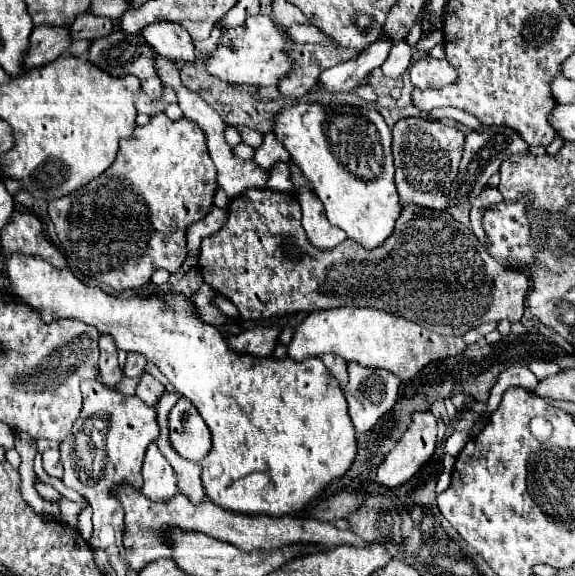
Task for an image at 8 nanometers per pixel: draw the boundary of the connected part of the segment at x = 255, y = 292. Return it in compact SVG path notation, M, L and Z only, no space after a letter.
M250 188L244 194L240 194L240 196L230 200L230 204L228 204L228 220L222 226L222 230L202 240L200 254L198 254L198 268L200 268L202 276L204 276L204 282L214 292L226 296L238 308L242 320L264 320L264 318L270 318L270 316L284 316L284 314L292 314L292 312L306 312L306 314L310 314L310 312L322 312L322 310L342 308L342 306L358 306L358 308L370 306L370 308L376 308L376 310L384 310L384 312L390 312L390 314L402 316L402 318L406 318L410 322L416 322L422 328L438 332L438 334L464 336L468 330L472 330L472 328L476 328L476 326L480 326L484 322L498 322L498 320L520 322L520 318L524 314L524 296L526 296L526 290L530 286L526 274L522 274L518 270L512 272L512 270L504 268L502 264L498 264L488 254L488 250L478 242L474 232L466 224L454 220L448 212L440 210L436 214L434 212L428 214L426 208L420 208L416 204L402 204L402 212L400 212L400 218L396 220L394 232L392 232L392 236L382 246L378 246L378 248L364 248L356 240L348 238L340 246L336 246L334 250L318 250L318 248L314 248L308 242L304 228L300 226L300 216L302 216L300 214L300 204L298 204L294 192L274 192L274 190L266 190L266 188Z

